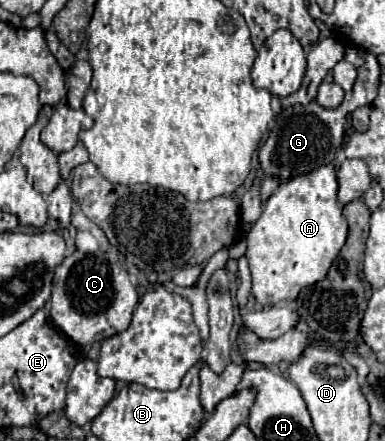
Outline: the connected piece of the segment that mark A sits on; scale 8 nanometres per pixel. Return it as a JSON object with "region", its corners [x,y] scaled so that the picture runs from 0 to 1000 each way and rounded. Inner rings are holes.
{"region":[[[836,374],[810,392],[758,401],[701,442],[681,492],[655,510],[639,537],[639,583],[655,615],[655,669],[675,692],[758,683],[784,651],[847,628],[862,592],[899,551],[904,506],[888,492],[888,465],[873,451],[873,374]]]}

